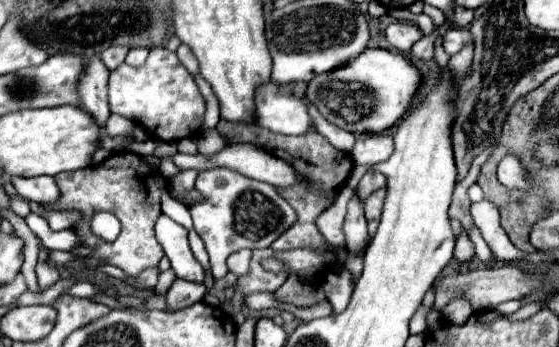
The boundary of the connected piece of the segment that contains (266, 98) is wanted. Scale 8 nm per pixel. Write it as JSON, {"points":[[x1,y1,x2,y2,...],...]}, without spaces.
{"points":[[265,84,257,90,255,106,257,124,271,132,303,136,315,126,307,104,295,96,279,94,275,84]]}

